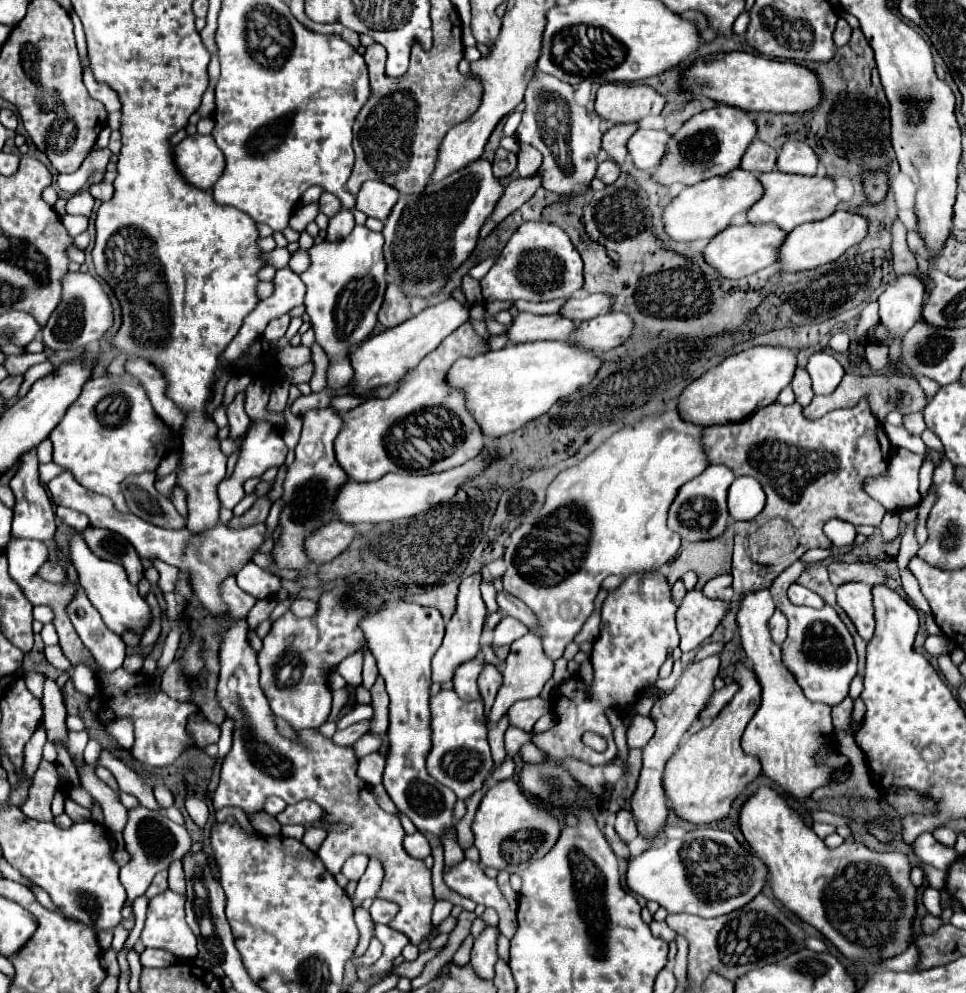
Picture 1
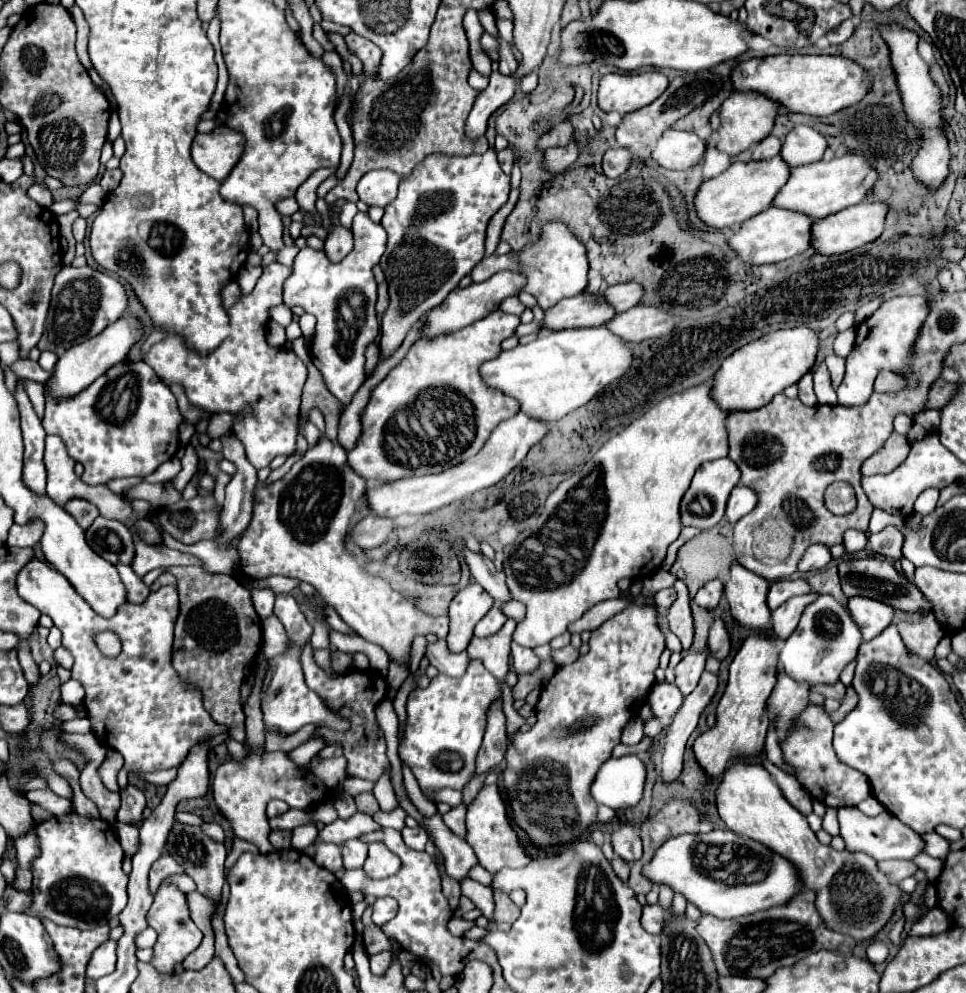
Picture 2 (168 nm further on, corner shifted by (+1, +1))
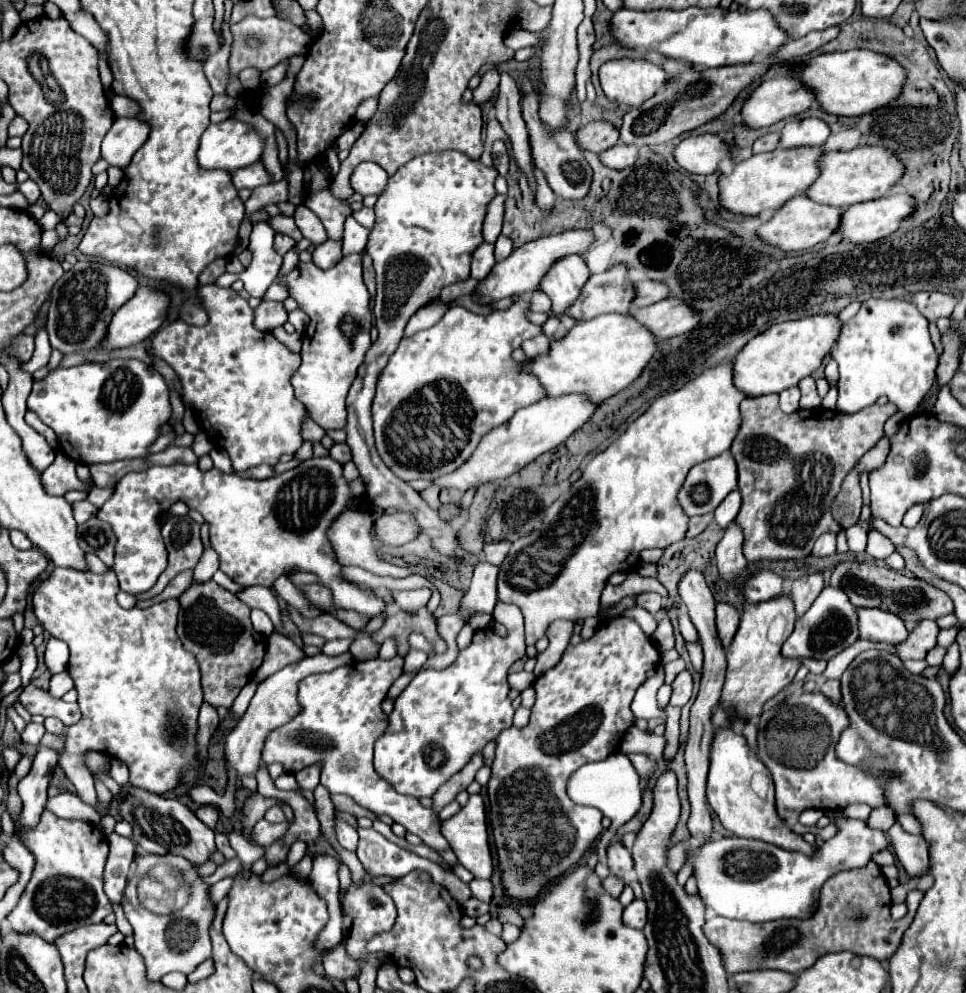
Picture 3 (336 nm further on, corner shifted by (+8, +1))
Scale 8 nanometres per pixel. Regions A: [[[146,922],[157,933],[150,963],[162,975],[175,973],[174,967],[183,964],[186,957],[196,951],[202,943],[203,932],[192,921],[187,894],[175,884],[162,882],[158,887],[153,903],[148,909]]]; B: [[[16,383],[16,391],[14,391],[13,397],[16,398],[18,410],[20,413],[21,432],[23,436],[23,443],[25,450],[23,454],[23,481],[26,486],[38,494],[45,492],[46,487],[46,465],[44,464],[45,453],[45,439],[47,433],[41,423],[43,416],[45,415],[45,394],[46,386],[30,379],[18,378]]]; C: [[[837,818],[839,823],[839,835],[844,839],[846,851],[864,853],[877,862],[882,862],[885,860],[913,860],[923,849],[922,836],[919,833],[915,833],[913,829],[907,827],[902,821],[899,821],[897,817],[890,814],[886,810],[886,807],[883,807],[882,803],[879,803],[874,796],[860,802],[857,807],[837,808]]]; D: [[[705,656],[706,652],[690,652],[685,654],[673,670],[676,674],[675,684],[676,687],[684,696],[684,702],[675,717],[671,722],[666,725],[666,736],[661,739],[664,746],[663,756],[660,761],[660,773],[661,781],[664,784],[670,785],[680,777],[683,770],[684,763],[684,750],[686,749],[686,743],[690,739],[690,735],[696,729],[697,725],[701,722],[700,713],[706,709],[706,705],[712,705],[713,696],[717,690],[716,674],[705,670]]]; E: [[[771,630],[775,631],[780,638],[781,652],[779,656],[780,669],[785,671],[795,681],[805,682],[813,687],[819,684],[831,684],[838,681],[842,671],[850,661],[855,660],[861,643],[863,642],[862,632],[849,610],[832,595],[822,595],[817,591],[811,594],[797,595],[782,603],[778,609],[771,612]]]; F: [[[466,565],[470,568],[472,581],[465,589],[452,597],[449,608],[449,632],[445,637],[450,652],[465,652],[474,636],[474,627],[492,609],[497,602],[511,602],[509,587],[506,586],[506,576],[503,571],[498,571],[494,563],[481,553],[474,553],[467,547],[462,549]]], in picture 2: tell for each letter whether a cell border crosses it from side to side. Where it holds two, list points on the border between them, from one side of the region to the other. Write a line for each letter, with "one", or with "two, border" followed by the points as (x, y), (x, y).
A: one
B: two, border (23, 380), (22, 383), (27, 397), (33, 411), (40, 420)
C: two, border (856, 808), (870, 816), (885, 810)
D: two, border (705, 670), (700, 675), (697, 685), (684, 697)
E: two, border (820, 594), (802, 612), (795, 628), (782, 643)
F: two, border (472, 581), (474, 580), (496, 602)

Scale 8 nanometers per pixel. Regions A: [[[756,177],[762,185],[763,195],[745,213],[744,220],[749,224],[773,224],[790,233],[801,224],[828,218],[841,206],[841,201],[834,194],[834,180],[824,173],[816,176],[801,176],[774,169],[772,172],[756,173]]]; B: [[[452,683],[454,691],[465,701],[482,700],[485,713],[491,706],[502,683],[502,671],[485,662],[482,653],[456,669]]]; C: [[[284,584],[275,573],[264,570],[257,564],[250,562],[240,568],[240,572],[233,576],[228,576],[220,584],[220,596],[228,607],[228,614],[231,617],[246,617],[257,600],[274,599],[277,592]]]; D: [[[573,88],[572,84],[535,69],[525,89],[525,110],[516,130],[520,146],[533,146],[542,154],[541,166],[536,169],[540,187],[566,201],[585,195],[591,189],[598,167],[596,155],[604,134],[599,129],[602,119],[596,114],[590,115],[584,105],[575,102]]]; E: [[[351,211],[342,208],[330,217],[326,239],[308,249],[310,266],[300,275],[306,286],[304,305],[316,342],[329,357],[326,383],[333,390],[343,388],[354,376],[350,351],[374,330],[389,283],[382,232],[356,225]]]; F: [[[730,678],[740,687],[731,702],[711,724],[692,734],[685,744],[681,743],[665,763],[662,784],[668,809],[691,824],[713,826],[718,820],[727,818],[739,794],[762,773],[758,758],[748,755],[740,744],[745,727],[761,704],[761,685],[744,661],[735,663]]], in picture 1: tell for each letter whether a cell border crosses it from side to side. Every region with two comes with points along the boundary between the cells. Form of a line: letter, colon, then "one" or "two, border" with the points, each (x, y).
A: one
B: two, border (484, 661), (477, 677), (478, 688), (483, 700)
C: two, border (235, 577), (235, 582), (256, 600)
D: one
E: two, border (356, 225), (345, 237), (332, 241), (325, 239)
F: one

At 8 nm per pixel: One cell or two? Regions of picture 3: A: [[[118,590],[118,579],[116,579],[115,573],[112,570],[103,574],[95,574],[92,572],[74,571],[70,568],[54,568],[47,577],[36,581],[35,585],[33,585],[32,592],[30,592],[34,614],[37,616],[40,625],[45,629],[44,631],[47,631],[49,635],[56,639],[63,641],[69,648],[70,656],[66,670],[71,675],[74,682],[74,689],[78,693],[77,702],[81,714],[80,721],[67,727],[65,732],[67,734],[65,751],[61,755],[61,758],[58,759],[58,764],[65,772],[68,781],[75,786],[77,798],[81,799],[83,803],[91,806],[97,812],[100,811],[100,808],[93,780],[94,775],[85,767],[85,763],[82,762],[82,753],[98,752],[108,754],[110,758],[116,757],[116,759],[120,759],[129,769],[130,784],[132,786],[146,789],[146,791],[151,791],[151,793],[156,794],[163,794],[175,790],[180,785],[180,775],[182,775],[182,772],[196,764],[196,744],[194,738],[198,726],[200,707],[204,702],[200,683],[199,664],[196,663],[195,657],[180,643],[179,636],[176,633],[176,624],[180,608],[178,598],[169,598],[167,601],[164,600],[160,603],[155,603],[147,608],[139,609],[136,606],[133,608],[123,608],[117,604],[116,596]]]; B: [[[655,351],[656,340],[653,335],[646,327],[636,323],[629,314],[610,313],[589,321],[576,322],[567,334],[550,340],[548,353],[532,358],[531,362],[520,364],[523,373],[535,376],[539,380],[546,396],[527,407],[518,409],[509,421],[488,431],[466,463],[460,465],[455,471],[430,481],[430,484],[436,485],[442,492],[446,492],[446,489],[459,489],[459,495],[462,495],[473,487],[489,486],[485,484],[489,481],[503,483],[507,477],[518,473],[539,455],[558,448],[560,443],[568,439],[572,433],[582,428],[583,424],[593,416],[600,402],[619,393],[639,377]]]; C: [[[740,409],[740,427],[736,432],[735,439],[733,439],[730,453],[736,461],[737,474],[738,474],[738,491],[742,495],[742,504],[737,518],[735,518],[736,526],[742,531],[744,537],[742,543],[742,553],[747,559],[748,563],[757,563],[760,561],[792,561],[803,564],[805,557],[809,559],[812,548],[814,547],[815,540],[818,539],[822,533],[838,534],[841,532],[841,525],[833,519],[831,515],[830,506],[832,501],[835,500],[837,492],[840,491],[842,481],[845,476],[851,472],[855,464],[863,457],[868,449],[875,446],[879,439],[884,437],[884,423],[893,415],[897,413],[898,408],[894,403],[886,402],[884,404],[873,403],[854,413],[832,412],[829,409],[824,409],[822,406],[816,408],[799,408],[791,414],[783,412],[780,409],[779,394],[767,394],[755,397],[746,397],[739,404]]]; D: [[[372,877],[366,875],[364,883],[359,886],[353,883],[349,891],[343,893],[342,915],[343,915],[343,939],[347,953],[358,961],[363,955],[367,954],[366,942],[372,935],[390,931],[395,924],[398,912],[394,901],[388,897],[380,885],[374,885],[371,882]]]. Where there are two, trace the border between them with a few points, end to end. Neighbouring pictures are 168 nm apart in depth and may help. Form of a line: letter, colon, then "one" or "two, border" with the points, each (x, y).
A: one
B: two, border (545, 396), (559, 396), (569, 393), (582, 394), (591, 402), (597, 404)
C: one
D: one

